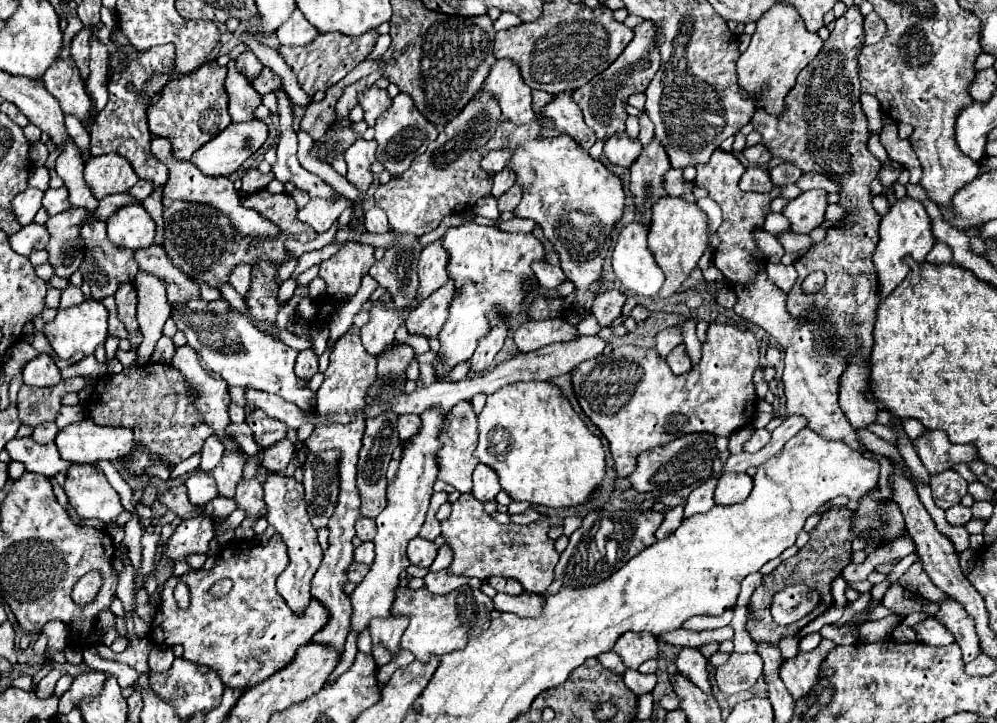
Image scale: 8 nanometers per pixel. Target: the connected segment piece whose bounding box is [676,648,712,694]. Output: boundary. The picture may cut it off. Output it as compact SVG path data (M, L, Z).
M684 648L676 660L676 668L684 678L690 678L702 692L712 694L708 672L706 672L708 660L700 654L698 648Z

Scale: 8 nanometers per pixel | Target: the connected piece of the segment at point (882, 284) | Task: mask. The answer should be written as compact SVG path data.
M902 198L898 200L890 212L880 220L880 242L874 250L872 262L876 268L876 278L878 278L878 296L886 298L910 272L908 264L904 262L906 256L922 264L926 260L926 254L934 246L934 236L930 230L930 216L926 214L924 206L918 200L912 198Z

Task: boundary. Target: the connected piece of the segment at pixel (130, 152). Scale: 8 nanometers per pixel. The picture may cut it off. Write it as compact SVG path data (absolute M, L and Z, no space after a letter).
M170 44L154 46L150 52L134 52L130 48L126 68L120 64L118 54L112 56L112 68L114 68L114 76L108 84L110 100L106 108L96 114L96 120L90 128L90 154L92 156L102 156L110 152L120 154L132 164L138 178L152 182L154 188L160 188L168 178L168 168L150 154L152 134L148 130L148 120L146 120L146 110L150 100L144 96L142 88L154 72L170 72L174 68L174 46Z

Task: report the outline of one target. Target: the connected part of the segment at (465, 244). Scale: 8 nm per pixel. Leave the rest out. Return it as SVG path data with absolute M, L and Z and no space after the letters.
M474 222L448 228L440 242L448 252L446 270L456 286L456 296L448 308L448 320L438 334L440 350L438 362L434 364L434 374L442 380L450 376L456 364L470 360L478 338L488 334L490 326L486 312L500 312L510 318L510 314L520 310L528 294L526 282L536 280L530 264L544 260L544 248L534 234L510 234L492 226L478 226Z

